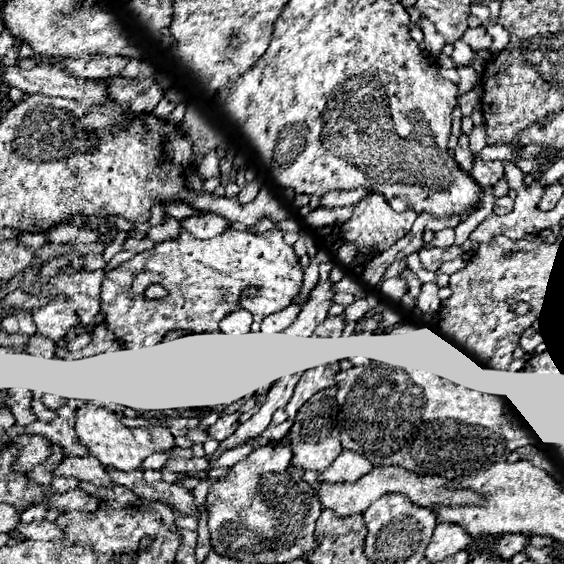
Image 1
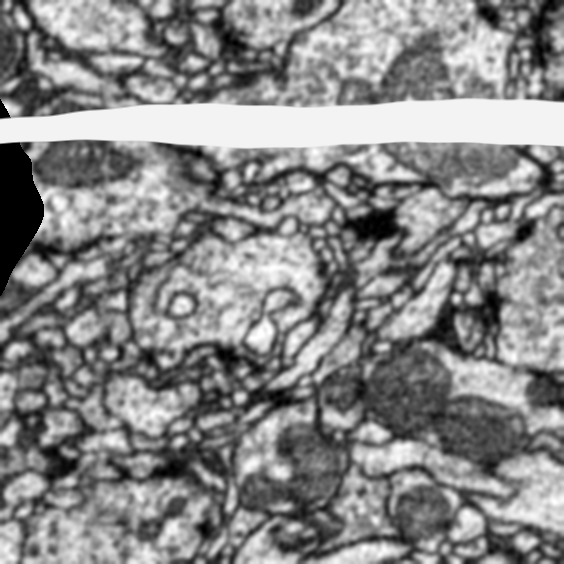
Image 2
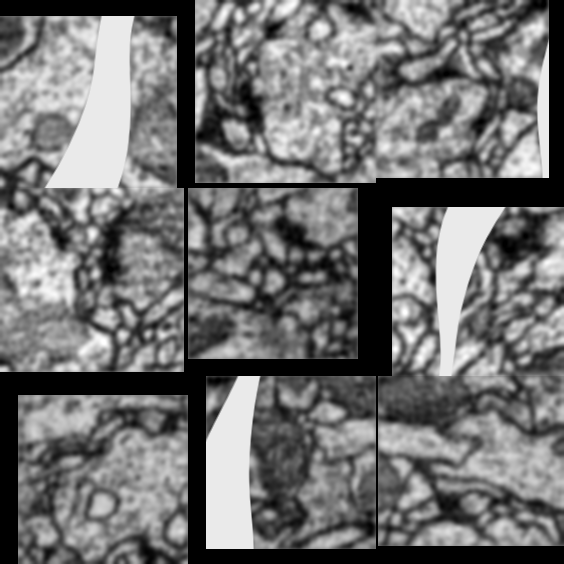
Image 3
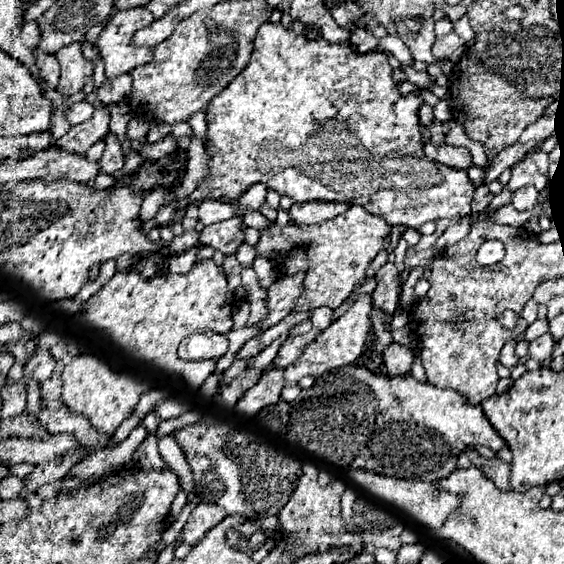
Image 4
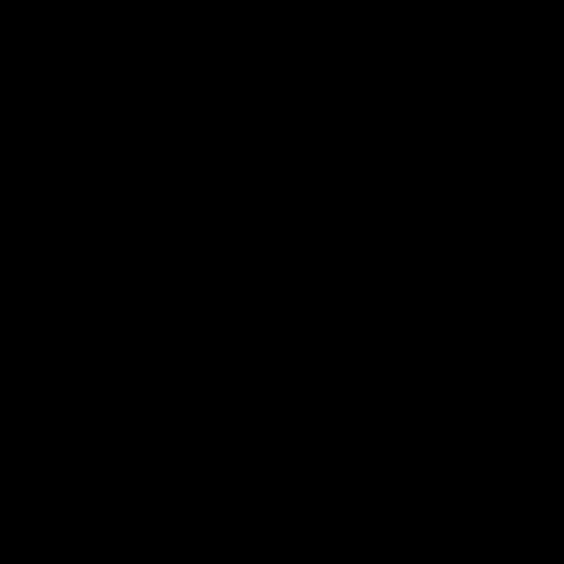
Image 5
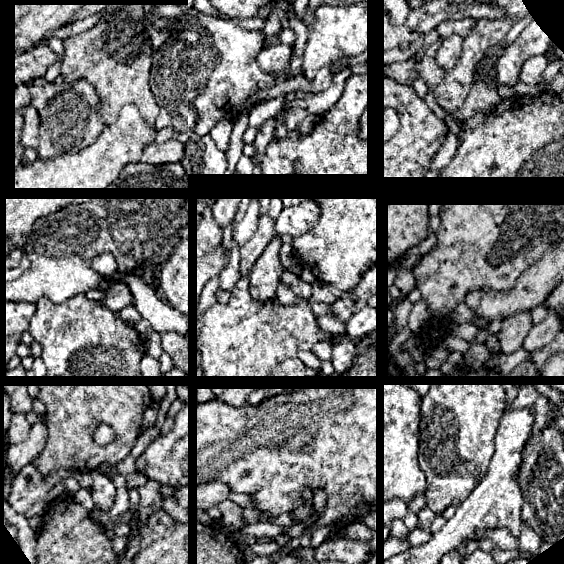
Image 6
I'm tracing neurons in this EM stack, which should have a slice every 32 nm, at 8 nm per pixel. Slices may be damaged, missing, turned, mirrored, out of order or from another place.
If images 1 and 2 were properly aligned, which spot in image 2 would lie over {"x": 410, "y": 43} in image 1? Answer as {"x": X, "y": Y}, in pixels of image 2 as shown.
{"x": 469, "y": 3}

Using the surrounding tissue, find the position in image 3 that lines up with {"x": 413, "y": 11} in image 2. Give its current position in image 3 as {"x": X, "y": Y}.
{"x": 145, "y": 58}

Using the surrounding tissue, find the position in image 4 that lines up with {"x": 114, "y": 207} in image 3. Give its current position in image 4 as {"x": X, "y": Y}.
{"x": 458, "y": 46}

